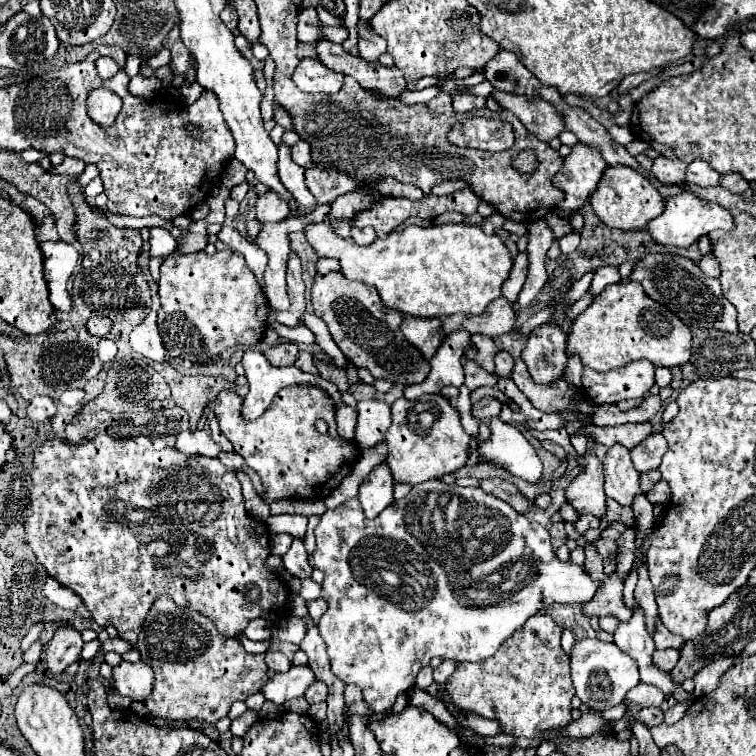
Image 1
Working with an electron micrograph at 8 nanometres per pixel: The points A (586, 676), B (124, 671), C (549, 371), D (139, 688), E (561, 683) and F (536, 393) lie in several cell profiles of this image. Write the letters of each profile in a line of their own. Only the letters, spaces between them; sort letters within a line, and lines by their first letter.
A
B D
C
E
F

